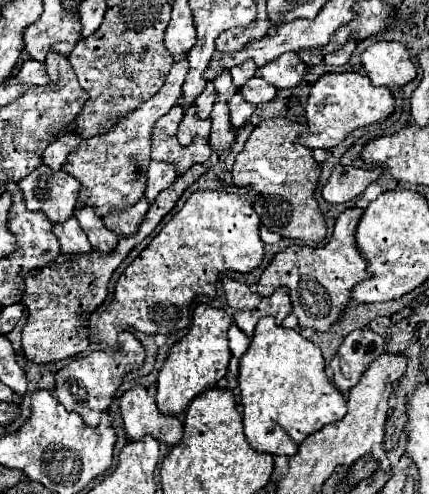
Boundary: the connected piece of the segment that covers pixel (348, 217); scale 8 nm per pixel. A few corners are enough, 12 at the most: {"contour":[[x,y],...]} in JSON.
{"contour":[[339,215],[325,247],[291,245],[257,283],[287,287],[301,329],[327,333],[369,279],[355,233]]}

